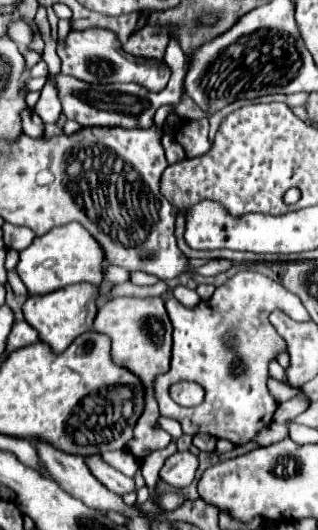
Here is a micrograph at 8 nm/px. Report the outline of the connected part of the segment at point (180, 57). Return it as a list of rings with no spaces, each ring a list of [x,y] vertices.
[[[176,37],[170,39],[164,55],[166,65],[170,63],[172,77],[168,85],[160,93],[152,93],[144,87],[138,87],[136,83],[108,83],[108,85],[90,85],[82,83],[80,79],[58,75],[56,87],[62,101],[62,113],[68,119],[78,121],[84,127],[150,127],[154,123],[154,113],[158,107],[166,103],[180,103],[182,101],[182,77],[186,73],[186,55],[180,47],[180,41]]]

